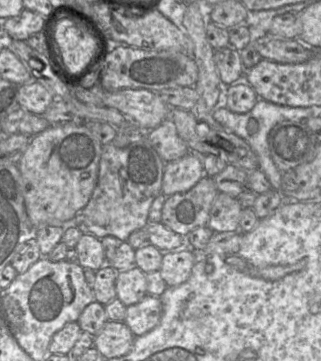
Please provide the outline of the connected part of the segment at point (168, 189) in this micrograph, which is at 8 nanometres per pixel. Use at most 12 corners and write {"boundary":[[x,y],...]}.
{"boundary":[[190,151],[165,163],[162,193],[186,192],[205,175]]}

